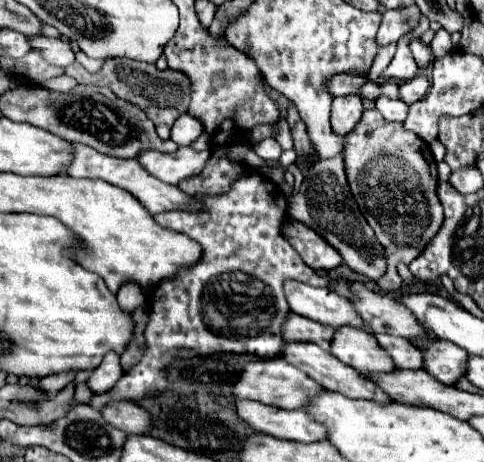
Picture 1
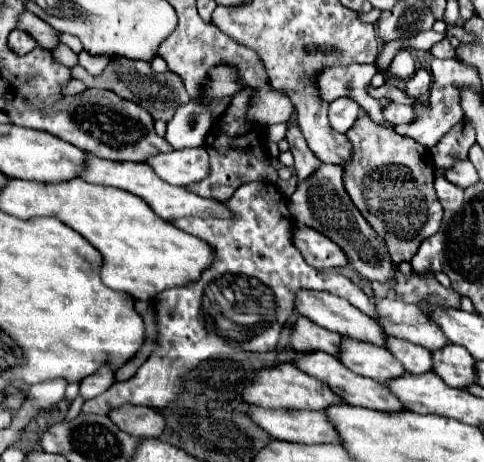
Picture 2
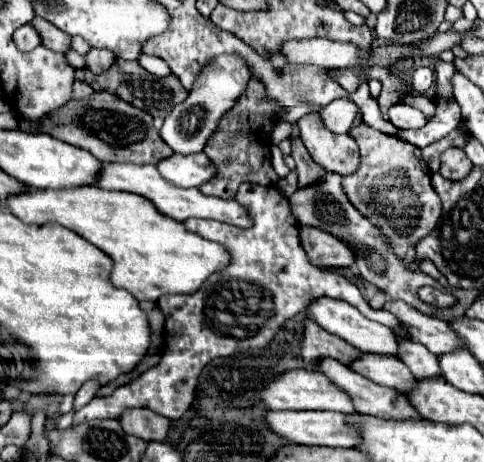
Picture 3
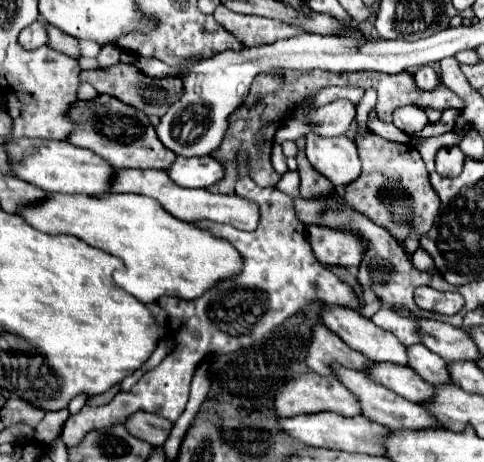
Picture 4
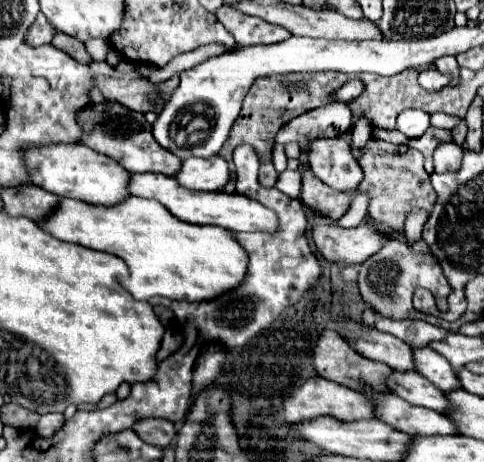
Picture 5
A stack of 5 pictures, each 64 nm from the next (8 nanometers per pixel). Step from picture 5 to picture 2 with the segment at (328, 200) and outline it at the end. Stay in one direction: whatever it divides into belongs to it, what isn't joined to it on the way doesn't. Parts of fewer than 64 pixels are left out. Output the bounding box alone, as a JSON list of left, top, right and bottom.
[286,124,320,180]

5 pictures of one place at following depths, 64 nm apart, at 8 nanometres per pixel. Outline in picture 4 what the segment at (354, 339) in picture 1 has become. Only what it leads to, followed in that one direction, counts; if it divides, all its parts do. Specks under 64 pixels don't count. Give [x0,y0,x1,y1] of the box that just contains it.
[370,362,434,404]

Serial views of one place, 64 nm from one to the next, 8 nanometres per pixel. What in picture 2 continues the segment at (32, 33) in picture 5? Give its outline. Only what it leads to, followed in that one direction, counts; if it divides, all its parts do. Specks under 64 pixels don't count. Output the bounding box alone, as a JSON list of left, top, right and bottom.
[8,28,36,54]

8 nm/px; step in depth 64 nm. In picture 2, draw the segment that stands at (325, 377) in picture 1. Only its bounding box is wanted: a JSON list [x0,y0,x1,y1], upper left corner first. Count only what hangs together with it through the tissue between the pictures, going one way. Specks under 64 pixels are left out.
[296,352,406,412]

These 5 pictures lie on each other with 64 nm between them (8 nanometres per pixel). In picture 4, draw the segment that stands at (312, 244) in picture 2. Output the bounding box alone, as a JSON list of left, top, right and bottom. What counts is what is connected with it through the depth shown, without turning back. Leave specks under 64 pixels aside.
[308,226,366,266]

